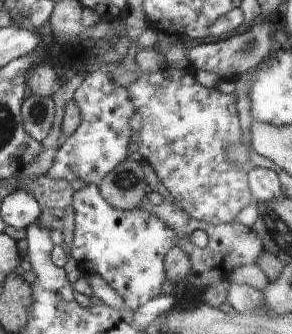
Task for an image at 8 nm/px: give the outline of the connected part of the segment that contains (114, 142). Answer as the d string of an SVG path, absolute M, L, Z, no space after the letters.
M117 63L101 66L90 73L77 88L74 100L80 110L81 124L69 138L62 138L48 172L53 180L82 180L86 184L95 182L99 187L105 176L127 159L127 146L134 132L129 122L135 115L135 106L129 98L127 88L119 86L111 79L110 73L117 66Z

